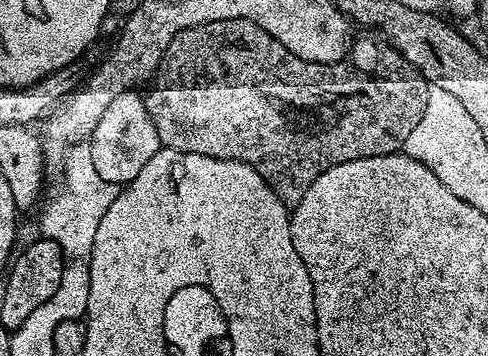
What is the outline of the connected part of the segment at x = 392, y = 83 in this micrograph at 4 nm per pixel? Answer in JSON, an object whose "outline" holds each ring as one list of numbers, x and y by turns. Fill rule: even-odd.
{"outline":[[227,19,221,20,221,25,215,21,180,31,171,45,167,45,165,56,151,83,153,88,145,95,147,113,155,125,155,133,159,133,162,148,170,147,179,153,199,153,203,157,230,159,251,165,251,169,263,177,266,185,285,206,292,209,303,201,303,193,311,189,315,177,327,173,327,169,347,161,398,154,413,139,413,130,430,110,430,84,425,82,419,69,411,66,387,41,354,38,351,43,351,63,361,80,357,82,357,97,345,105,345,113,335,113,335,127,321,127,325,133,309,133,311,127,299,123,295,127,283,127,281,123,275,123,275,113,269,113,269,99,259,101,259,89,255,89,255,83,259,83,255,75,259,75,259,71,253,73,253,69,245,69,251,55,243,55,243,43,255,33,253,23,247,27,245,19]]}

